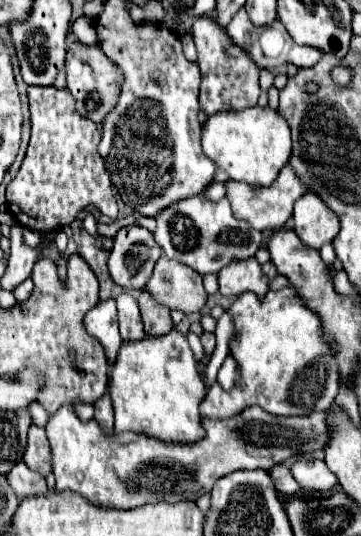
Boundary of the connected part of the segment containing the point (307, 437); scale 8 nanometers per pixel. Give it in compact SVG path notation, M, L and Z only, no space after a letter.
M62 405L48 421L46 425L46 435L50 441L52 449L52 473L56 477L56 491L74 491L82 497L86 497L88 503L98 501L100 507L110 507L110 509L126 509L126 505L146 505L146 489L130 501L130 481L134 481L134 473L142 469L142 465L162 465L162 469L182 469L182 481L170 489L170 493L162 493L162 501L180 501L180 499L192 499L196 501L200 495L212 491L212 485L238 469L270 469L276 463L284 463L288 457L306 453L306 451L316 451L324 447L326 441L326 411L322 413L312 413L310 417L276 417L266 411L262 411L258 405L244 409L242 413L236 413L230 419L202 419L202 427L206 435L200 441L194 443L166 443L148 435L140 433L122 433L122 435L108 435L102 431L96 419L90 421L80 421L72 405Z

